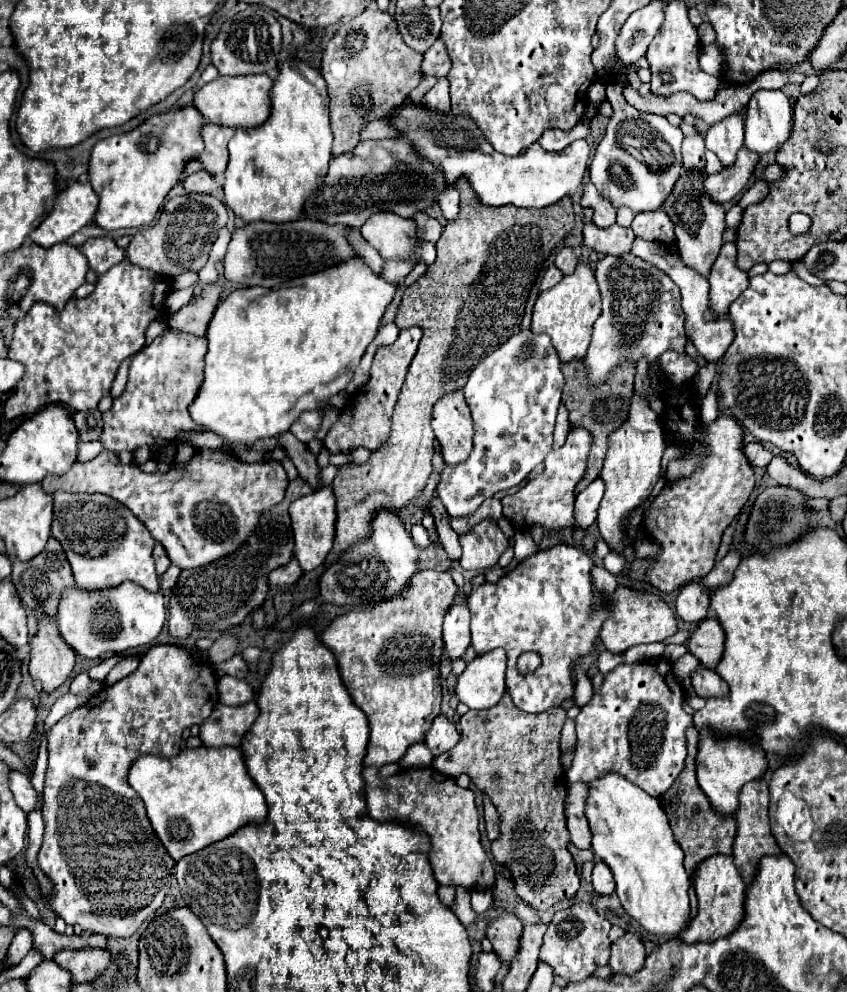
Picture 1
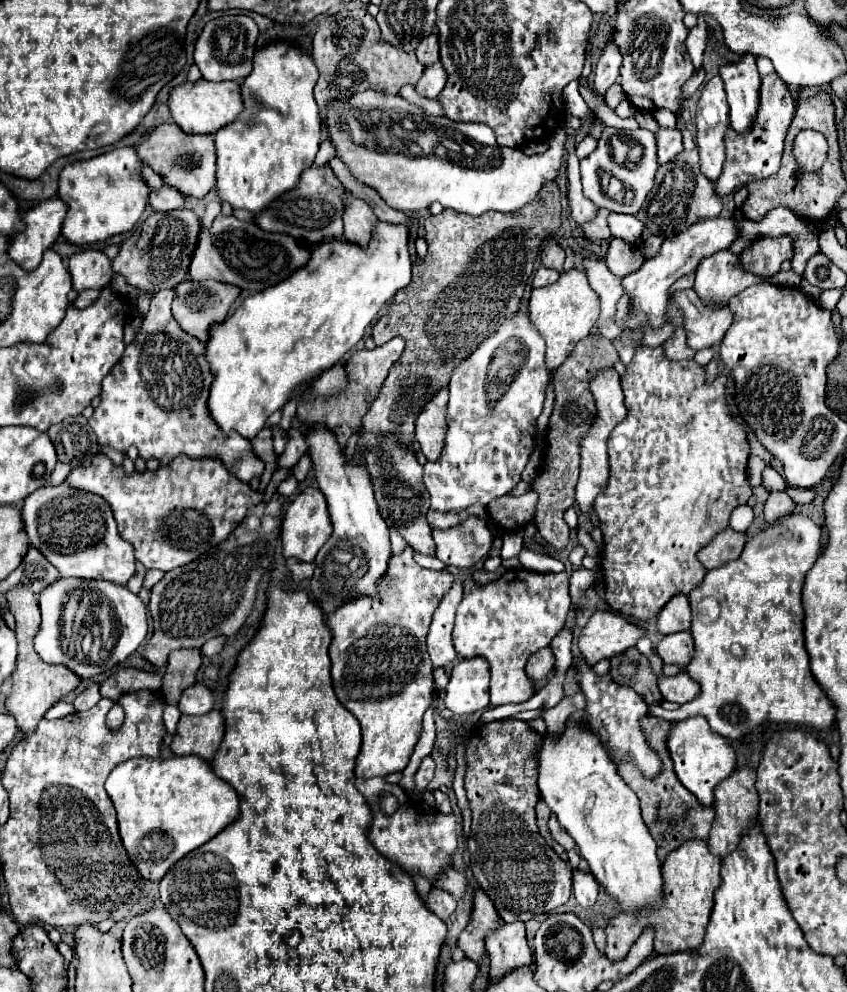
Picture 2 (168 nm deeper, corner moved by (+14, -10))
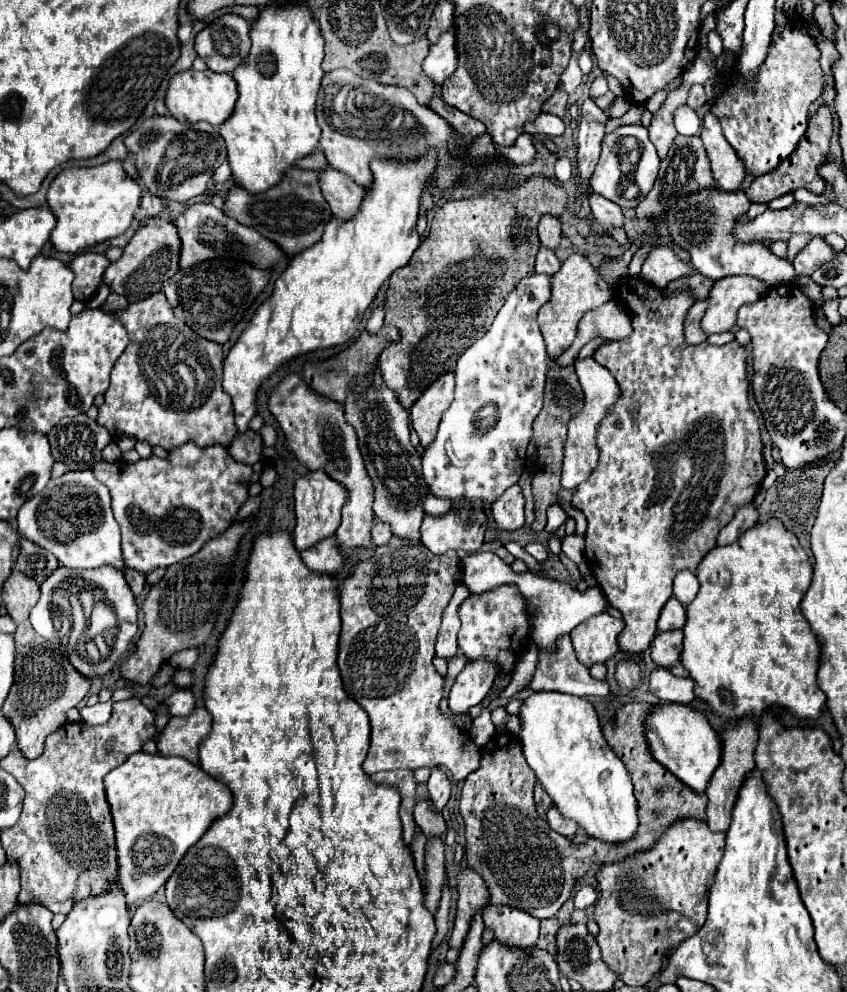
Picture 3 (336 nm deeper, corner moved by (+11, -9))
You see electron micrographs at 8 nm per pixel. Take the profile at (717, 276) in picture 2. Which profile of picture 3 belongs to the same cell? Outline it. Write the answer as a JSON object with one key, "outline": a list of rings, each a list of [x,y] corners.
{"outline":[[[709,187],[699,189],[685,197],[687,205],[675,205],[667,211],[665,223],[671,241],[675,239],[693,239],[685,247],[691,257],[691,265],[709,279],[721,279],[729,275],[751,275],[767,285],[787,285],[795,277],[795,269],[787,259],[775,257],[767,245],[761,241],[749,241],[743,243],[737,237],[733,237],[733,227],[739,221],[741,215],[747,213],[749,205],[745,193],[739,191],[723,191],[721,187]]]}

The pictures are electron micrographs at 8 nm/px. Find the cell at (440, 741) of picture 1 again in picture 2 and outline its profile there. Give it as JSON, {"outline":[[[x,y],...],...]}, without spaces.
{"outline":[[[426,756],[426,758],[422,758],[418,772],[414,774],[416,788],[426,788],[428,782],[432,780],[432,776],[434,776],[434,760],[432,760],[432,756]]]}

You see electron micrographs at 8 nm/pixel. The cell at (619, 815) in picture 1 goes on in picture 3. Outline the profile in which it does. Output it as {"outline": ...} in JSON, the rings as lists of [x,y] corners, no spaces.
{"outline":[[[561,691],[529,695],[519,711],[523,755],[563,817],[577,821],[591,837],[627,841],[637,831],[637,799],[621,759],[603,739],[597,713],[585,697]]]}

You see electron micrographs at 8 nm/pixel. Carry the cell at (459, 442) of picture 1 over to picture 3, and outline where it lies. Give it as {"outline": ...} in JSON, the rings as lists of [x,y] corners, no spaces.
{"outline":[[[445,373],[433,385],[429,385],[409,409],[413,429],[417,431],[423,447],[427,447],[433,441],[441,415],[453,401],[453,387],[455,387],[453,373]]]}

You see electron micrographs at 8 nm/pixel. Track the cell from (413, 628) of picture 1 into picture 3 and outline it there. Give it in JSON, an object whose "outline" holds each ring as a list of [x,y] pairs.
{"outline":[[[391,537],[387,545],[375,547],[369,561],[359,563],[353,575],[341,583],[341,639],[339,639],[339,671],[345,691],[359,701],[371,719],[371,747],[363,763],[363,771],[373,775],[389,769],[447,767],[455,781],[463,781],[479,769],[481,749],[451,719],[439,711],[445,679],[435,671],[435,639],[441,625],[441,613],[461,581],[459,555],[447,551],[443,555],[429,553],[419,539]]]}

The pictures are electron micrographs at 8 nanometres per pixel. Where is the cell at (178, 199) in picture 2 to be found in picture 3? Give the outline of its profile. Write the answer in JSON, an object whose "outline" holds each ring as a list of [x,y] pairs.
{"outline":[[[143,193],[139,207],[141,207],[141,209],[147,213],[147,217],[157,217],[157,215],[159,215],[159,213],[165,209],[163,201],[161,201],[159,197],[153,197],[151,193]]]}

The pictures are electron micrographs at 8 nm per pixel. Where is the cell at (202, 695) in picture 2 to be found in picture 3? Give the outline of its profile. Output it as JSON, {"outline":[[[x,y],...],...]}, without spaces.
{"outline":[[[179,689],[179,691],[173,691],[169,697],[165,697],[161,701],[161,705],[169,711],[169,715],[175,715],[175,717],[185,717],[193,711],[195,707],[195,701],[193,701],[193,695],[191,691],[187,689]]]}

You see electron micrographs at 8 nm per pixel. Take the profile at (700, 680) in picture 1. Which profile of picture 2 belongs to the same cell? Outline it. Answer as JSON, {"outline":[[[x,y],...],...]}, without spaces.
{"outline":[[[680,672],[676,676],[660,676],[658,686],[664,700],[678,702],[678,704],[686,704],[694,700],[700,692],[700,686],[688,676],[688,672]]]}

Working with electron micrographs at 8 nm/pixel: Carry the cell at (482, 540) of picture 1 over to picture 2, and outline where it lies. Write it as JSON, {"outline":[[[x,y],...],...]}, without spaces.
{"outline":[[[470,518],[456,528],[434,530],[432,536],[436,542],[436,558],[454,568],[472,568],[492,548],[492,534],[480,518]]]}

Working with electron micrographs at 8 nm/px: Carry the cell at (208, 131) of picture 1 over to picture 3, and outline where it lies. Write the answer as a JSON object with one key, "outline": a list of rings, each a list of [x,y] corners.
{"outline":[[[155,115],[145,119],[141,125],[133,127],[123,139],[129,153],[135,157],[135,167],[149,193],[187,203],[207,191],[207,183],[213,171],[227,159],[225,141],[219,135],[219,127],[199,121],[199,123],[179,123],[171,115]]]}

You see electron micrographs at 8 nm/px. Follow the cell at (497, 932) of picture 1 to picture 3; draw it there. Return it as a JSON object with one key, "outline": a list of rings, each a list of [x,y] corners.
{"outline":[[[463,869],[457,873],[457,913],[455,913],[455,925],[451,931],[449,945],[459,949],[465,941],[465,933],[469,931],[469,921],[473,919],[473,913],[477,909],[483,909],[489,905],[489,895],[485,889],[485,883],[481,881],[481,875],[477,875],[473,869]]]}

